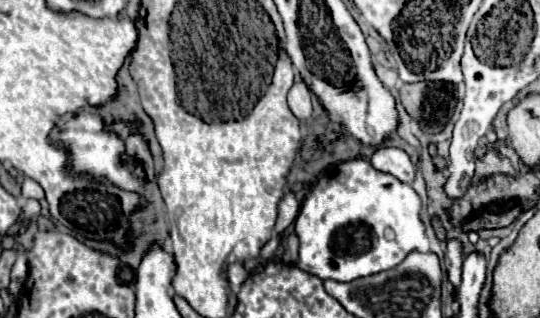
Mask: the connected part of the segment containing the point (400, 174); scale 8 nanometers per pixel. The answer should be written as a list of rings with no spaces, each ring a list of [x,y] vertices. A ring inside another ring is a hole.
[[[379,148],[373,156],[371,156],[371,164],[387,174],[393,174],[395,178],[399,178],[401,182],[411,184],[415,178],[415,166],[411,162],[411,158],[399,150],[399,148]]]

